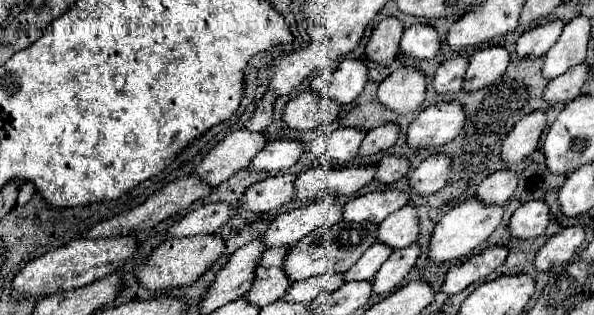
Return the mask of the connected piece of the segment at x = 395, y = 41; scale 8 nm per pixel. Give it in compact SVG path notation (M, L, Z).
M386 18L382 20L368 44L366 44L366 62L374 62L374 64L392 64L394 58L398 56L398 46L400 46L400 36L404 32L404 26L400 24L400 20L396 18Z

